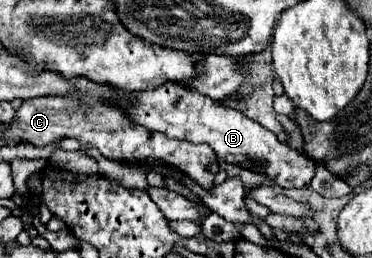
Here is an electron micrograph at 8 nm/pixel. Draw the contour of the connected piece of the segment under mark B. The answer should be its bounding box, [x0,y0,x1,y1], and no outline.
[127,83,317,189]

